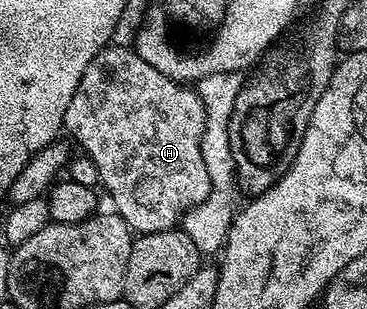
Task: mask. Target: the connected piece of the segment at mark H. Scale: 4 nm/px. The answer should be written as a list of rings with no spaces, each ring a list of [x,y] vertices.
[[[110,44],[87,64],[79,80],[79,88],[75,88],[75,96],[71,96],[71,104],[67,104],[64,129],[70,130],[82,146],[80,149],[96,160],[101,160],[113,149],[123,149],[125,142],[137,142],[137,174],[105,172],[100,175],[100,185],[109,189],[113,197],[112,209],[128,224],[134,235],[140,236],[174,229],[182,221],[184,211],[208,200],[209,193],[213,191],[213,181],[207,172],[201,147],[205,105],[200,94],[188,85],[163,76],[163,72],[151,68],[151,64],[143,60],[136,50],[125,46]]]

